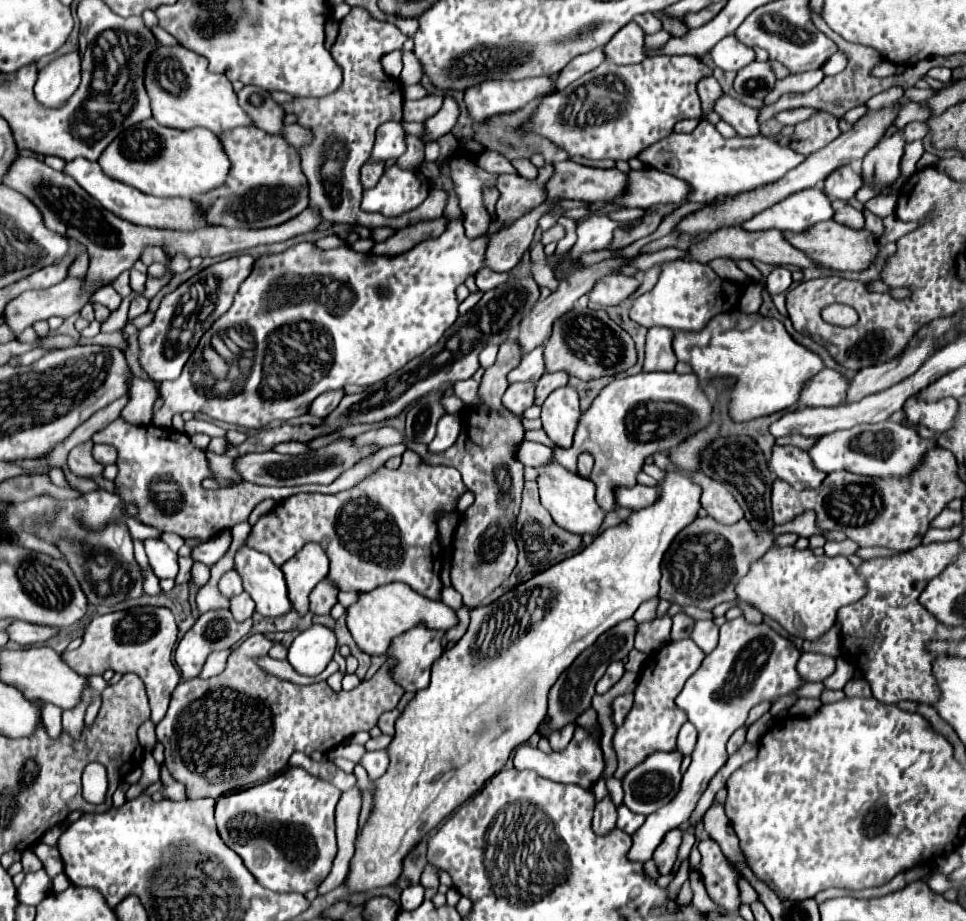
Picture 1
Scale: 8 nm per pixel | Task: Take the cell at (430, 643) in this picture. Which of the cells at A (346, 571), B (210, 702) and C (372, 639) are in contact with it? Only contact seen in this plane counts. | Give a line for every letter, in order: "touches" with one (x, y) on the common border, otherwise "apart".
A: apart
B: touches (392, 671)
C: touches (412, 629)

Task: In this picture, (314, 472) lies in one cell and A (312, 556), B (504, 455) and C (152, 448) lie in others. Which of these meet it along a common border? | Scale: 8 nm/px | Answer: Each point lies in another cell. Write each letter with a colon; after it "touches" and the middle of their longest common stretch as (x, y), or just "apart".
A: apart
B: touches (364, 445)
C: touches (310, 484)

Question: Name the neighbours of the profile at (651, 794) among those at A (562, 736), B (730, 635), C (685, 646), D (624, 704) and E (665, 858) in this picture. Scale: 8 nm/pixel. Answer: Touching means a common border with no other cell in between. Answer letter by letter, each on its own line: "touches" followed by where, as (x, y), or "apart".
A: apart
B: touches (670, 801)
C: touches (645, 760)
D: apart
E: apart

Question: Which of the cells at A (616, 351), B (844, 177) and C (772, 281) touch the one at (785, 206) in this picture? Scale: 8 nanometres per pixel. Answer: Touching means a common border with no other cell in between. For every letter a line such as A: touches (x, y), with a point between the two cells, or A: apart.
A: apart
B: touches (825, 194)
C: apart

